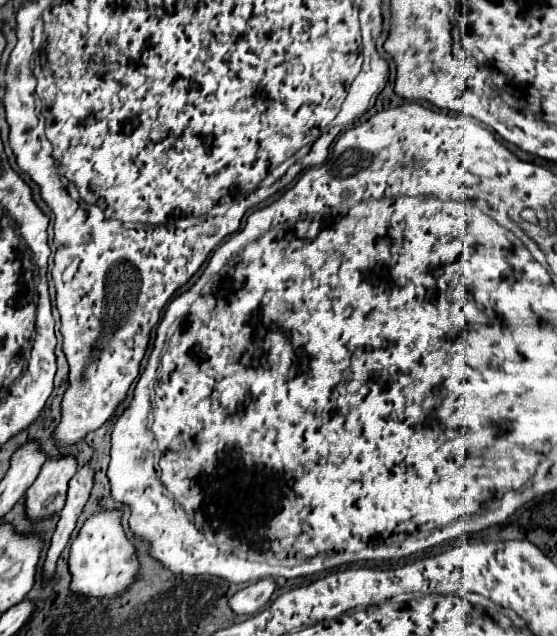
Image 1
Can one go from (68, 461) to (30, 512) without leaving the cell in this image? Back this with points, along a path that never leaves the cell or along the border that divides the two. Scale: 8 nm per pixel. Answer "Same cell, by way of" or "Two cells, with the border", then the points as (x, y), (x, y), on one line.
Same cell, by way of (42, 482)

